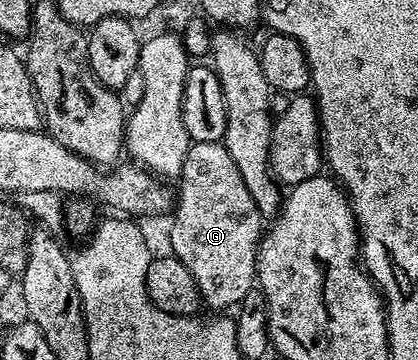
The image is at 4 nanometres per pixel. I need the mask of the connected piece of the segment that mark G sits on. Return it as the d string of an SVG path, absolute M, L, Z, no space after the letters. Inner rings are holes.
M190 142L179 176L180 183L181 188L178 186L175 191L175 214L172 216L173 228L169 231L168 250L190 270L198 285L202 304L206 308L209 306L213 313L228 312L225 311L228 307L229 310L236 308L243 297L254 290L257 281L257 249L261 245L263 234L263 216L259 213L251 193L247 193L243 176L239 174L235 161L231 161L231 153L227 153L224 142Z

